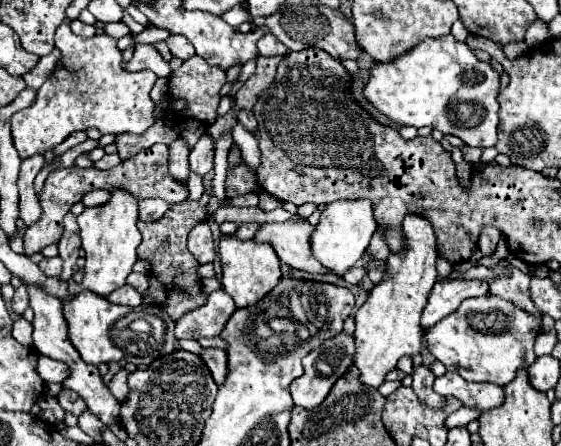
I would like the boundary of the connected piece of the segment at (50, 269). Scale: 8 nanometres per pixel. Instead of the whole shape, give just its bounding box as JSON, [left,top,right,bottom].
[39,256,63,278]

